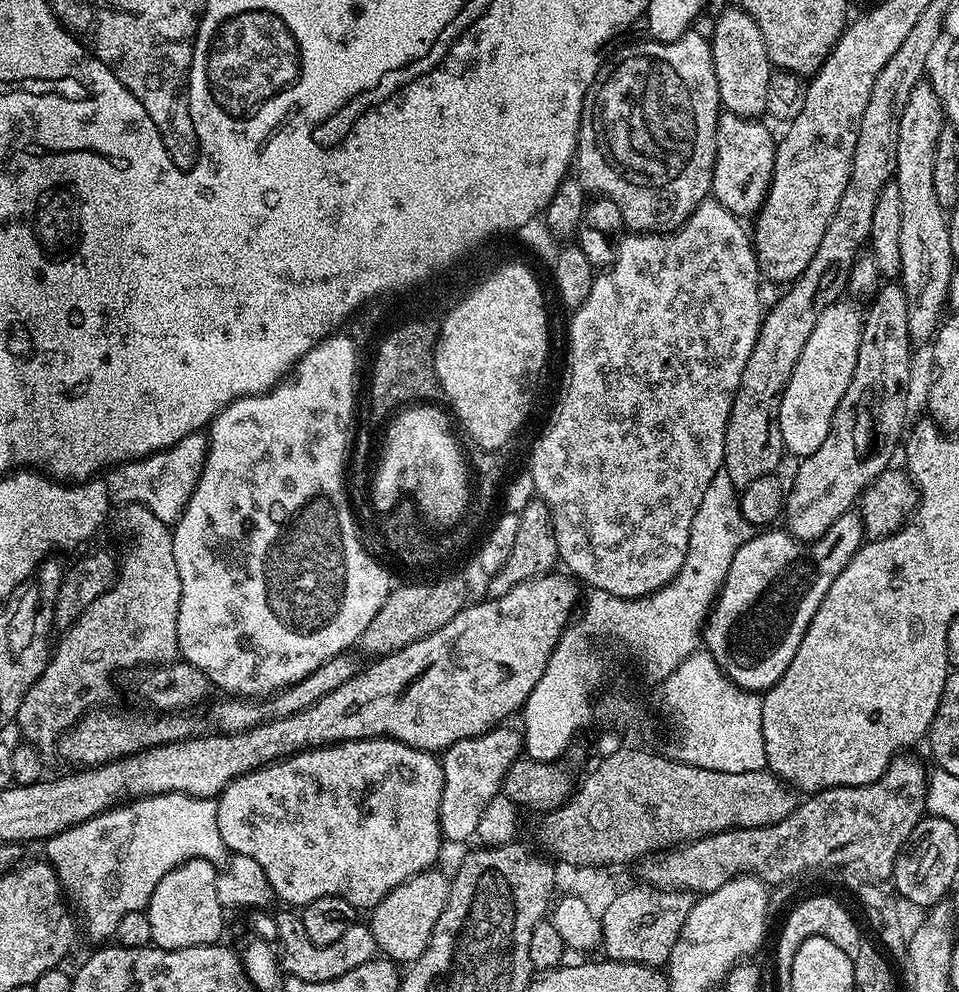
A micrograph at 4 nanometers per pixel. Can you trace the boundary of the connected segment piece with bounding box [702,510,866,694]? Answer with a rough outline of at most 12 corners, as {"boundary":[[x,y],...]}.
{"boundary":[[850,510],[817,540],[757,531],[702,644],[763,694],[865,543]]}

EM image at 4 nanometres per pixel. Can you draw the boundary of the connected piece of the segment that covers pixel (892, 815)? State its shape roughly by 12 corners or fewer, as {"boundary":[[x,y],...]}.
{"boundary":[[901,754],[862,786],[822,788],[782,822],[731,828],[639,865],[655,888],[784,884],[861,864],[891,877],[926,815]]}

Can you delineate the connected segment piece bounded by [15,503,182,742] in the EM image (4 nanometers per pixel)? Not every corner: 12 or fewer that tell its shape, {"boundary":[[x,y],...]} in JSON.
{"boundary":[[123,505],[116,582],[59,637],[15,723],[55,741],[123,668],[180,656],[172,528]]}

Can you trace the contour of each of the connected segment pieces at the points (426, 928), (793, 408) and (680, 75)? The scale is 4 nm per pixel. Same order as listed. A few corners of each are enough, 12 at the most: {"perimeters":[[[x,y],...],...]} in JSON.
{"perimeters":[[[419,872],[371,909],[376,946],[393,962],[426,950],[449,877]],[[862,308],[821,314],[775,409],[796,458],[826,442],[854,378]],[[625,44],[584,99],[574,172],[633,233],[709,199],[712,45]]]}

